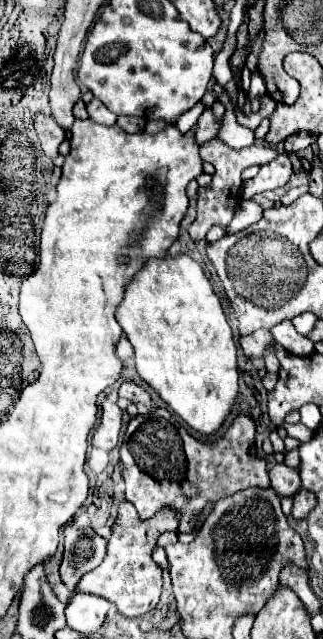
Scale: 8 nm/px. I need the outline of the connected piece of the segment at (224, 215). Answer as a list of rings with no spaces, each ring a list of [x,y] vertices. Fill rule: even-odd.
[[[213,138],[205,144],[201,144],[201,158],[211,162],[215,166],[215,174],[213,174],[213,182],[205,188],[199,188],[199,198],[197,198],[197,218],[195,222],[191,224],[189,228],[189,236],[191,240],[197,244],[199,240],[205,238],[205,234],[213,228],[213,226],[227,226],[229,220],[233,218],[233,212],[239,204],[239,188],[243,184],[243,178],[241,178],[241,172],[247,168],[247,166],[253,166],[253,164],[267,164],[271,160],[277,158],[278,153],[271,148],[271,146],[251,146],[251,148],[241,148],[241,150],[235,150],[235,148],[229,148],[225,142],[221,142],[219,138]]]

